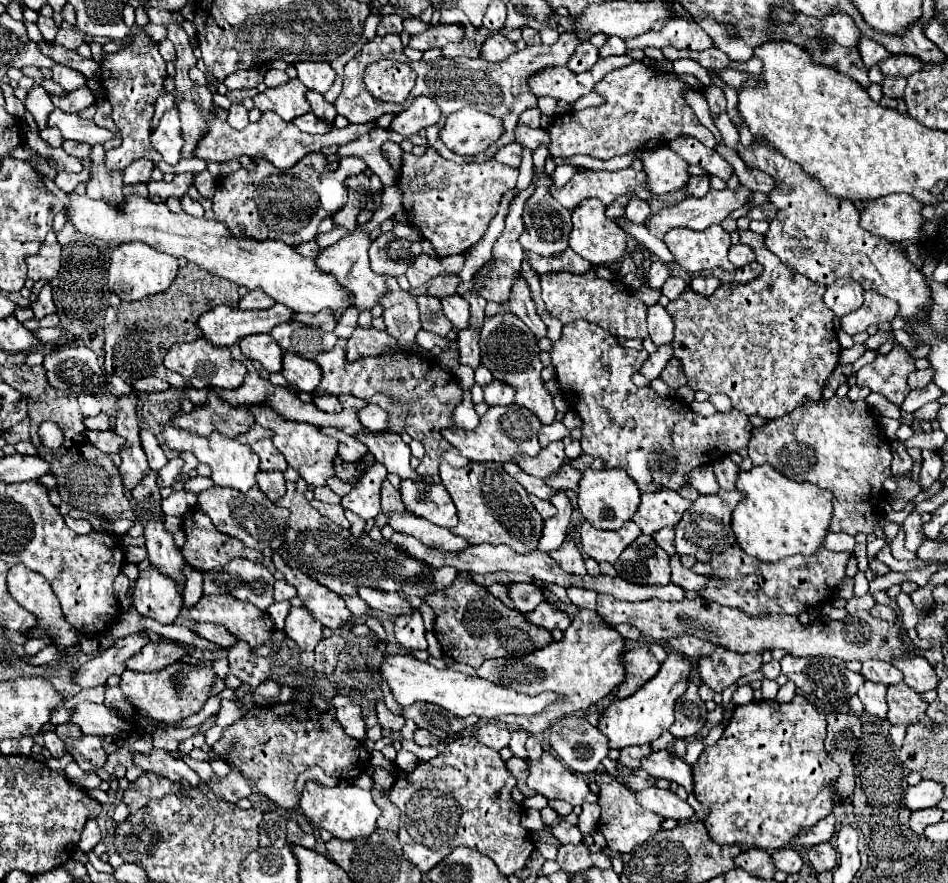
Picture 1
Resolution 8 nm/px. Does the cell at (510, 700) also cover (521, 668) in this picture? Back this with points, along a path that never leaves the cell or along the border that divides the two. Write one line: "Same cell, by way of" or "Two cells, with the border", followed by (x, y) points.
Two cells, with the border (477, 676), (532, 696), (544, 692), (555, 692), (562, 695), (560, 701), (557, 701), (557, 703), (551, 705), (538, 715), (504, 716), (499, 721)

